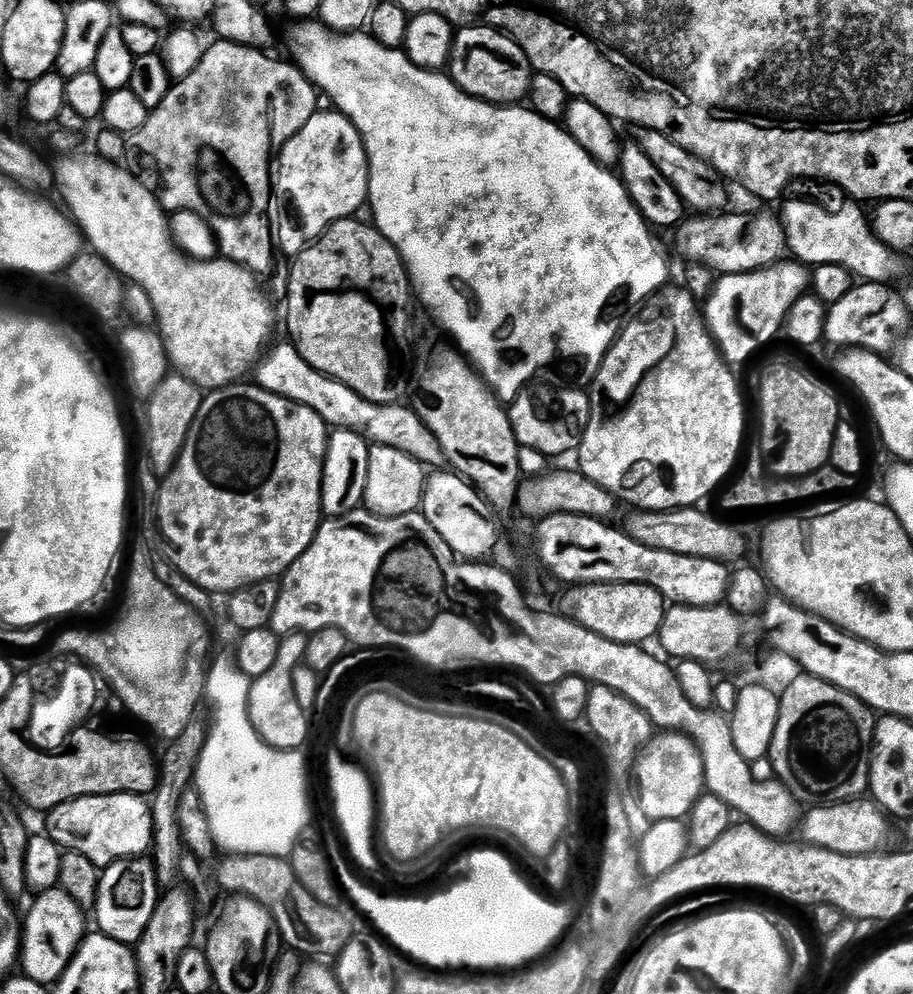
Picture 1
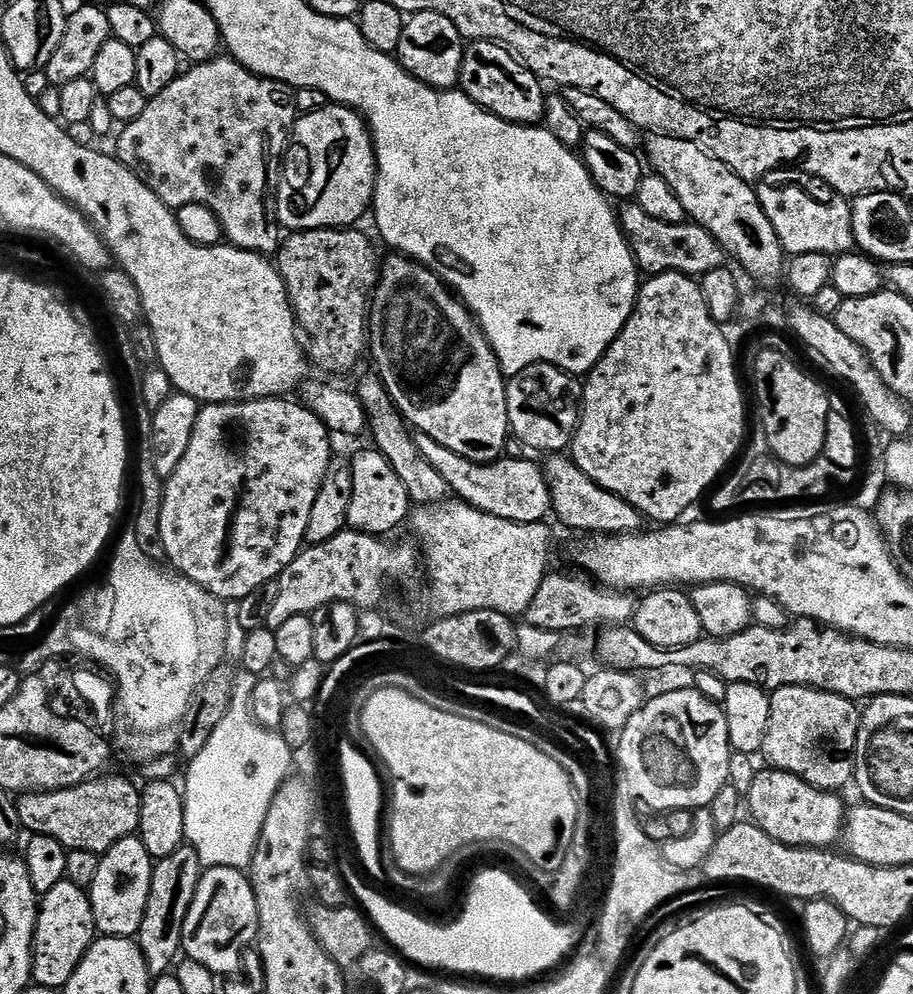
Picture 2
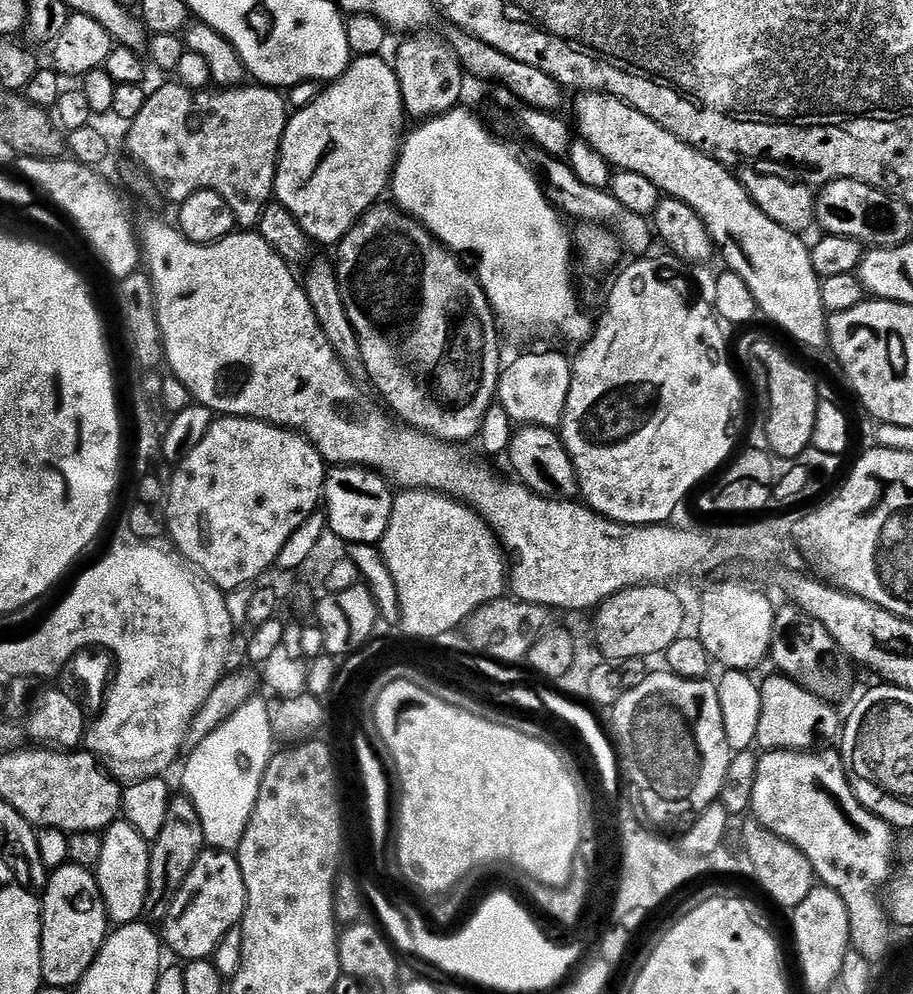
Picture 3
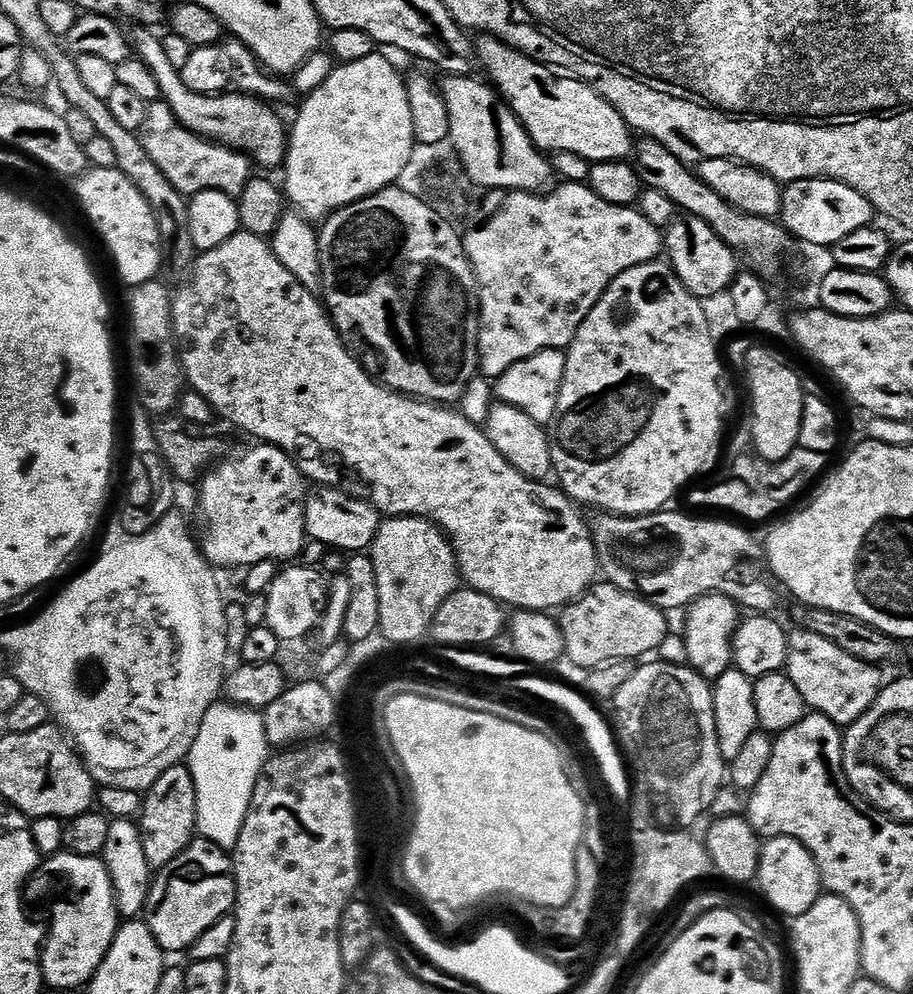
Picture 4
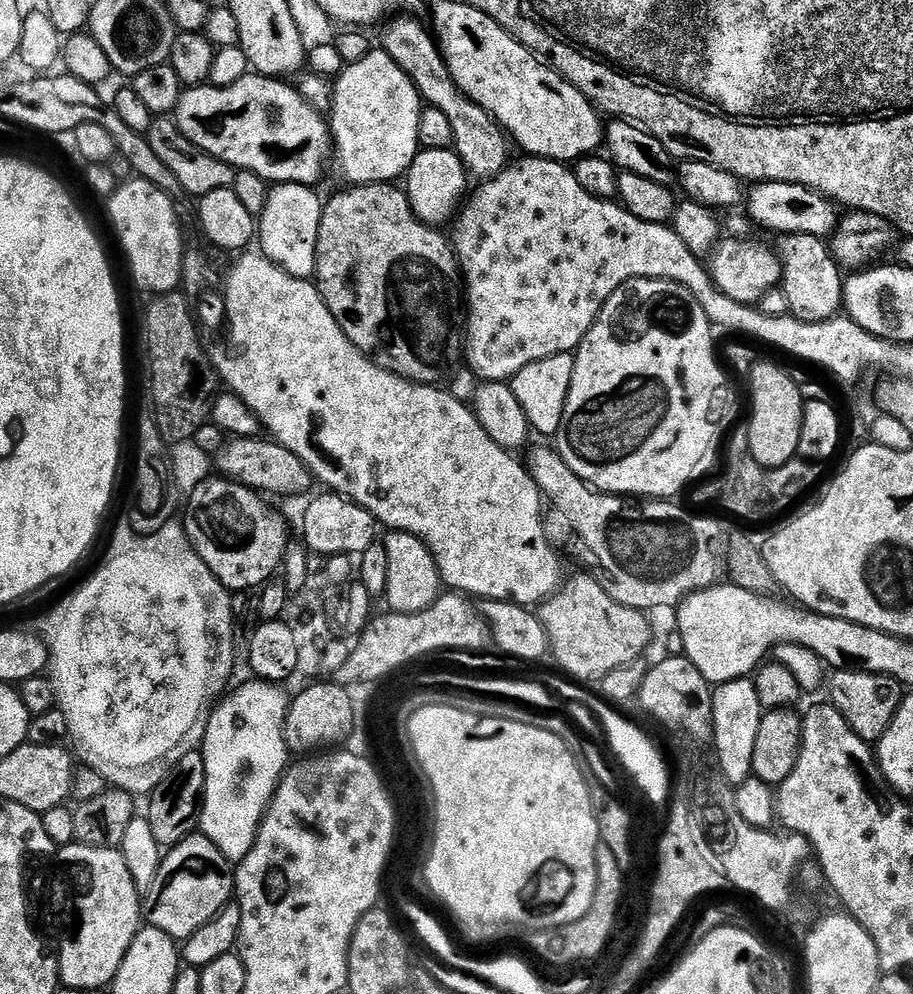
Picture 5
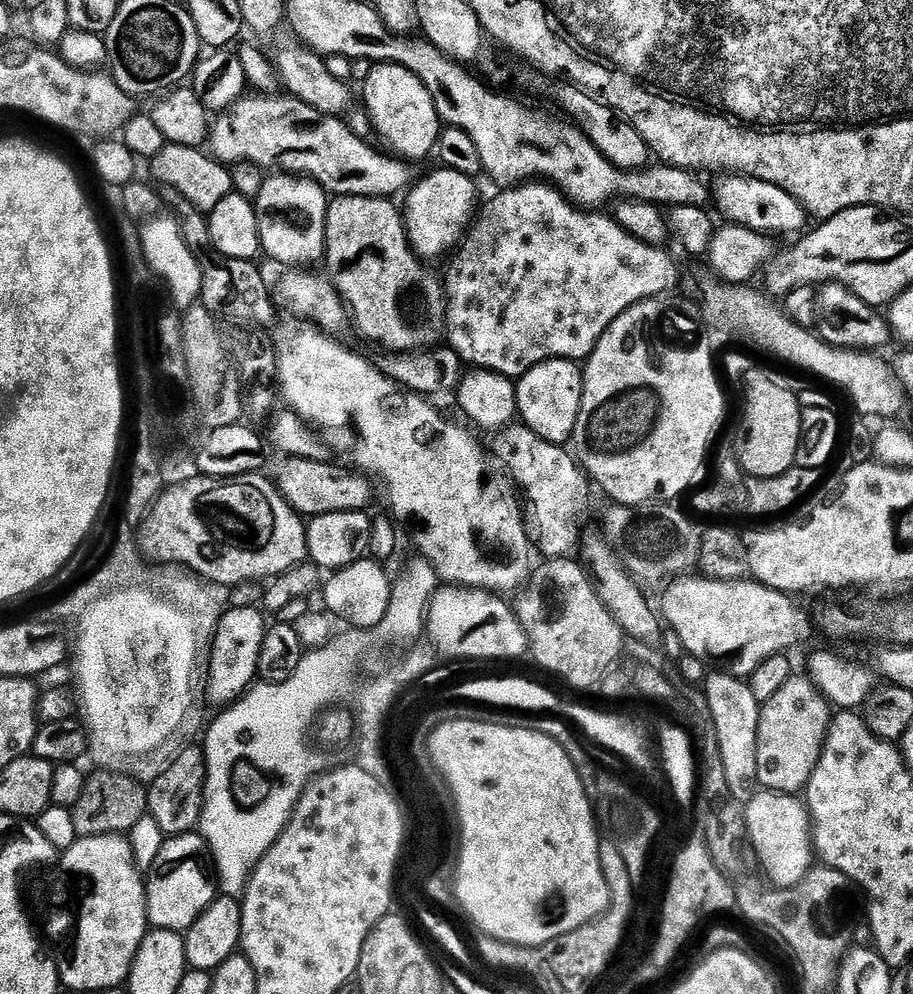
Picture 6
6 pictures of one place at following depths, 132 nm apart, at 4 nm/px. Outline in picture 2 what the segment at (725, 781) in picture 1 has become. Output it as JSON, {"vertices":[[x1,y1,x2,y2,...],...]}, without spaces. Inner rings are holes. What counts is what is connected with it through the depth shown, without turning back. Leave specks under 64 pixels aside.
{"vertices":[[767,770,752,780,752,789,746,792,753,811,751,819,770,838,788,844,792,848,827,848,841,839,846,819,846,804,837,793,824,792,820,788,802,782,789,772]]}

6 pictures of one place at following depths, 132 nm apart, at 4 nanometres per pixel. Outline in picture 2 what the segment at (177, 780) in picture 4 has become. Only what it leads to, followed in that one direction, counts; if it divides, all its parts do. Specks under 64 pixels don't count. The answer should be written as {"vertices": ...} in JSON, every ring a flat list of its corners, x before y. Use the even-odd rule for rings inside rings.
{"vertices":[[183,844,170,856,155,863,145,916,138,933,140,949,147,960,148,971,154,978,165,975,181,953,182,926,185,925,186,914,203,873,204,867,198,852,189,844]]}

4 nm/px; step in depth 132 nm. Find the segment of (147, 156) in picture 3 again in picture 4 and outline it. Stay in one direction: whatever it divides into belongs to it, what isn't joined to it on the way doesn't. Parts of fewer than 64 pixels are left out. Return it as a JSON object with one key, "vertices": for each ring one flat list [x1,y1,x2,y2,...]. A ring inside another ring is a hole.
{"vertices":[[149,103,146,122,142,122,138,137,154,165,184,198,194,197,200,192,221,192,239,198,249,180,253,179,254,164,245,153,229,148,227,144,217,144,215,140,182,126,172,113,171,103]]}

